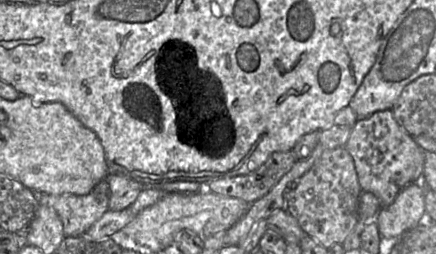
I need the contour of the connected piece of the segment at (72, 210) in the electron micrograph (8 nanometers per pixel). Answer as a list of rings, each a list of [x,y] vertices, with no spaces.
[[[106,177],[87,195],[35,194],[42,203],[56,211],[62,221],[65,237],[81,236],[108,210],[109,185]]]

